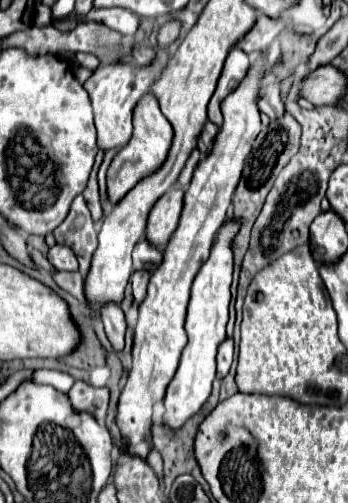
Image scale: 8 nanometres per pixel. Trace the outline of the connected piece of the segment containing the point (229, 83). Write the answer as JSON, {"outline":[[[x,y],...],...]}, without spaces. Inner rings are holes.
{"outline":[[[232,48],[226,62],[224,62],[222,74],[218,78],[216,92],[214,92],[214,96],[210,100],[210,106],[208,106],[208,118],[216,126],[222,124],[222,108],[220,108],[222,102],[226,100],[226,96],[230,92],[234,92],[238,88],[238,84],[248,74],[248,68],[250,68],[250,56],[246,52],[242,52],[240,48]]]}

